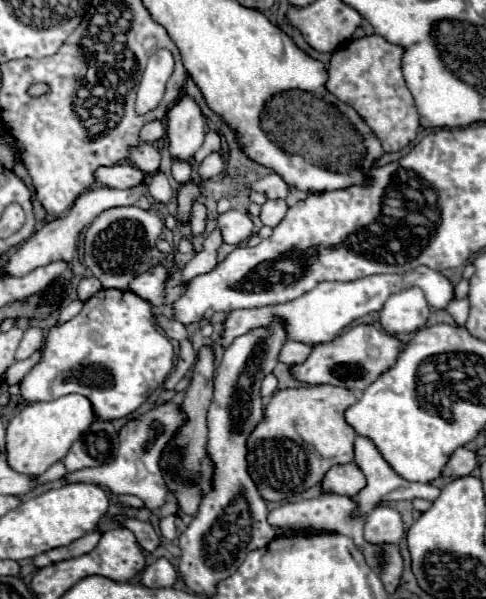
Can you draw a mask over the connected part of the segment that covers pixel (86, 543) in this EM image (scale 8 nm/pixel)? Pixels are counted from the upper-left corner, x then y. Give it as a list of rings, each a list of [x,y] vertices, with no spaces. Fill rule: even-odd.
[[[93,530],[93,532],[85,534],[83,538],[71,542],[69,546],[61,546],[61,548],[55,548],[49,550],[49,552],[39,554],[37,557],[33,558],[33,564],[35,564],[37,568],[43,568],[47,566],[49,562],[59,562],[59,560],[69,560],[69,558],[83,556],[83,554],[91,552],[91,550],[97,546],[97,542],[101,540],[101,536],[103,536],[103,534],[101,534],[99,530]]]

